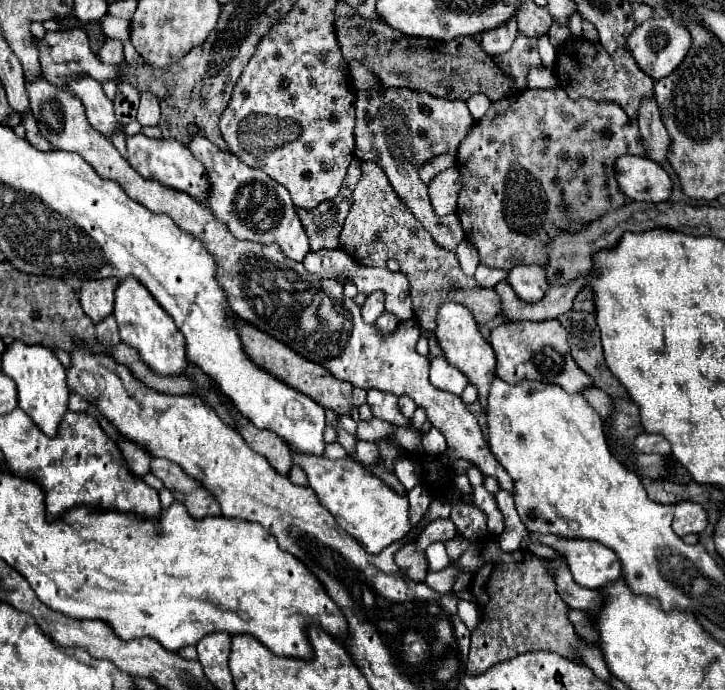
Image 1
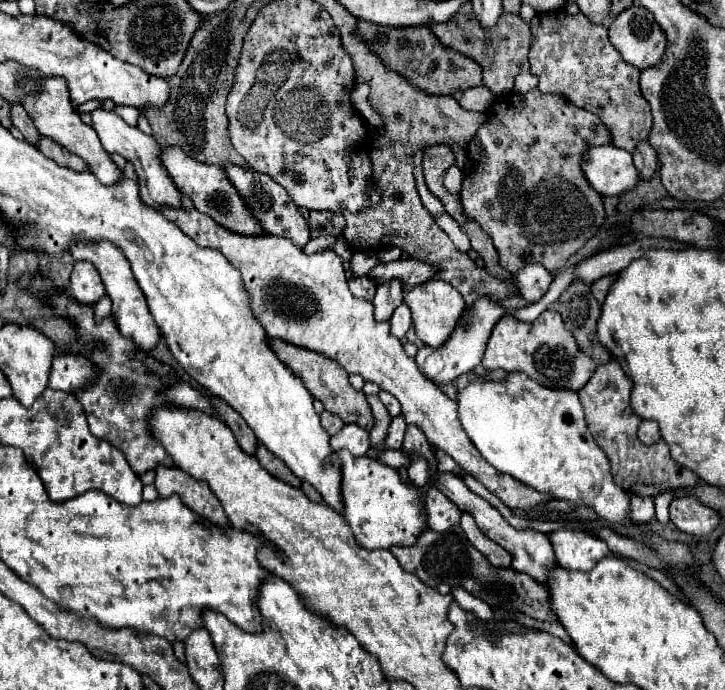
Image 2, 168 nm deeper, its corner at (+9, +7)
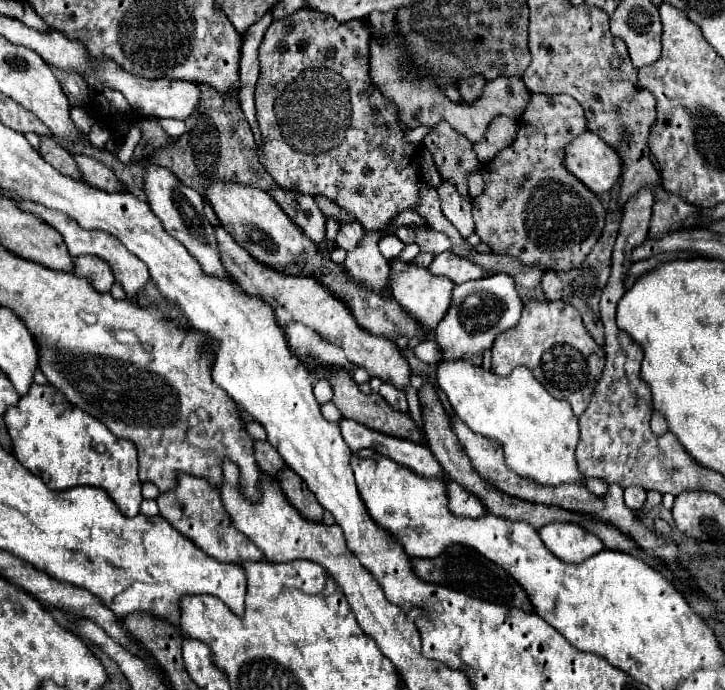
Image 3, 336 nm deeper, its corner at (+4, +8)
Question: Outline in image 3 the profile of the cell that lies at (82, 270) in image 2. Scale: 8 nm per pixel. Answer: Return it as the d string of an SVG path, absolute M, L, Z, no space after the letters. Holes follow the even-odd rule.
M82 255L82 257L74 259L74 275L90 279L92 287L98 293L110 291L110 287L114 283L114 275L110 271L110 265L106 265L102 259L92 257L92 255Z

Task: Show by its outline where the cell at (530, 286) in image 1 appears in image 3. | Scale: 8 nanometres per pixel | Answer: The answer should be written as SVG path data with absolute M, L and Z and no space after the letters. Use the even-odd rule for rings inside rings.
M544 271L542 275L542 289L544 289L544 297L548 301L558 301L560 293L562 293L562 281L558 279L558 275L554 271Z

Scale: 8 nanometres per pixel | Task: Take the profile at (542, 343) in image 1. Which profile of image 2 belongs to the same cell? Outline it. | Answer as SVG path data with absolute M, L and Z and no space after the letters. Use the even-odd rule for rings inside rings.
M545 310L535 322L519 322L511 316L505 316L497 322L487 342L487 350L481 362L487 370L503 368L507 372L525 372L531 380L547 388L573 388L581 390L591 374L595 372L595 360L577 348L577 340L565 328L565 322L559 312Z

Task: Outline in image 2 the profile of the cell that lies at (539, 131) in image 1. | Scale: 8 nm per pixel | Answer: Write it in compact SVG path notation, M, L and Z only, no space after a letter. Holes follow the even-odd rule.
M537 88L527 94L505 94L491 110L497 110L497 114L489 114L489 122L479 128L467 146L467 164L463 168L465 184L461 190L465 214L477 220L491 236L499 264L511 274L531 262L545 266L549 272L557 272L605 222L603 200L585 180L581 160L591 146L609 144L611 134L595 114L569 104L563 96L541 94Z

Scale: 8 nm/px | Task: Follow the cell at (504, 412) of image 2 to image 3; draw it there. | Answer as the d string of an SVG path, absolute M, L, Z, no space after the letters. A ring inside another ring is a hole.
M450 361L438 363L438 385L446 393L454 413L474 431L492 441L498 441L504 451L504 463L518 475L532 479L540 485L562 485L562 483L578 483L584 485L594 495L606 495L608 483L604 479L584 477L576 463L576 445L580 439L578 417L574 415L570 403L562 399L554 399L534 377L528 367L516 367L510 375L498 377L496 373L488 373L482 367L474 367L468 361Z

